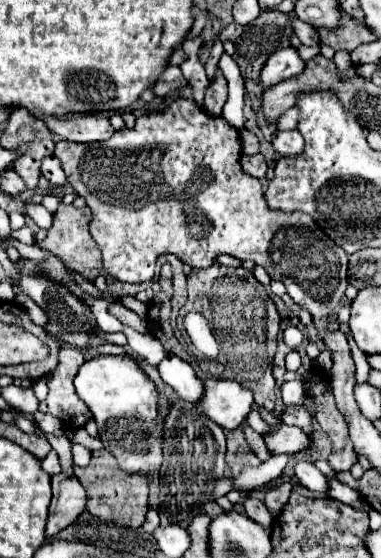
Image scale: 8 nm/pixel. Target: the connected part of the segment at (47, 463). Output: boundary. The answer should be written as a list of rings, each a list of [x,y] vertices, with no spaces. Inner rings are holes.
[[[52,449],[40,463],[42,463],[42,469],[44,469],[48,475],[58,475],[58,473],[62,471],[62,467],[60,467],[60,463],[58,463],[58,455],[56,455],[54,449]]]

